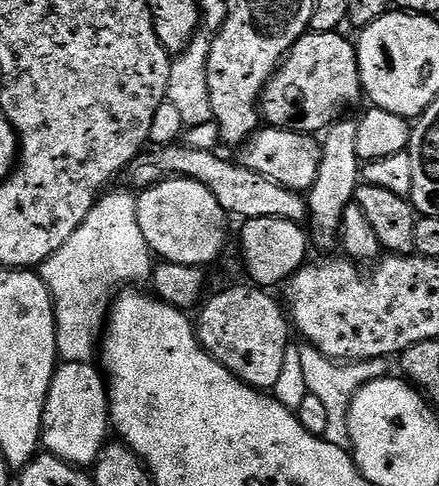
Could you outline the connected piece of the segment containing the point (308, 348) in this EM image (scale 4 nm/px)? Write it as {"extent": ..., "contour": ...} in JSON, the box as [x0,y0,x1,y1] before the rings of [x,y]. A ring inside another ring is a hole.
{"extent":[300,343,393,447],"contour":[[[309,343],[303,344],[300,351],[307,389],[327,408],[328,428],[324,438],[334,446],[344,447],[350,435],[349,414],[352,399],[368,382],[389,376],[393,372],[393,360],[388,357],[377,357],[370,361],[337,362]]]}

